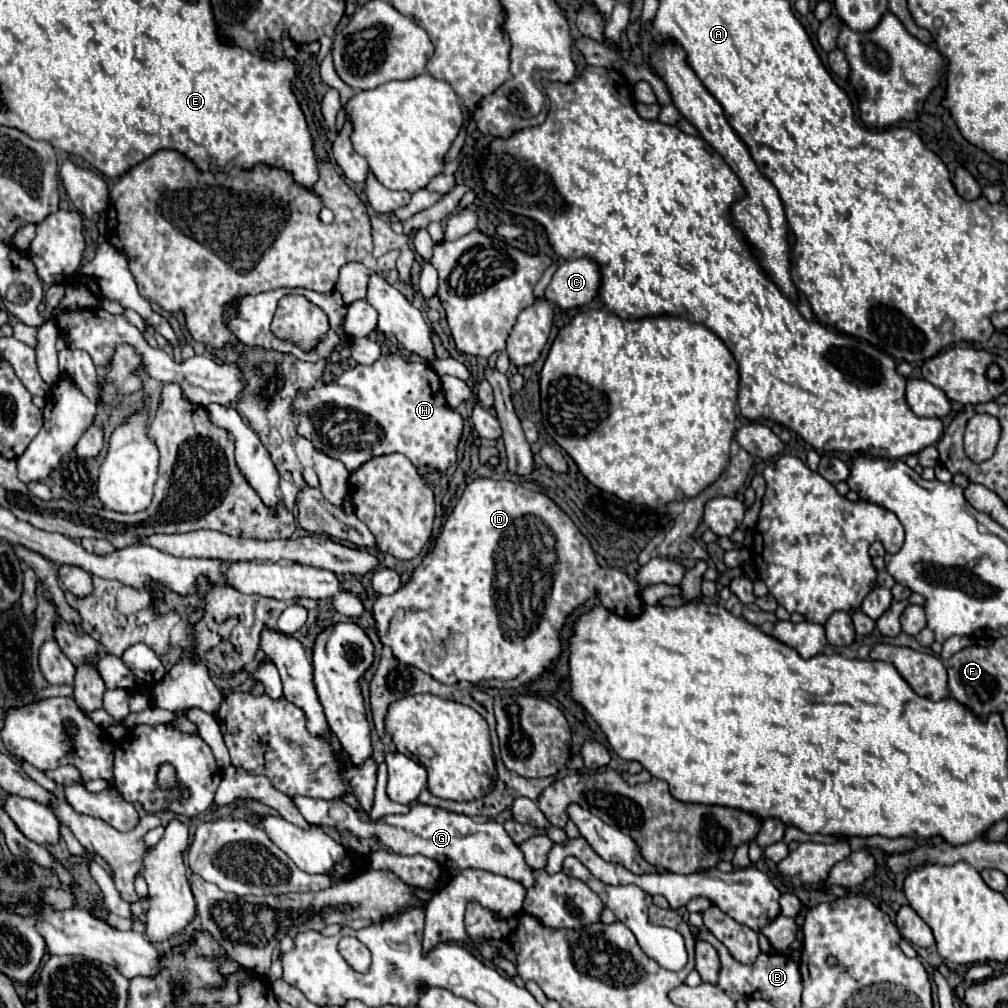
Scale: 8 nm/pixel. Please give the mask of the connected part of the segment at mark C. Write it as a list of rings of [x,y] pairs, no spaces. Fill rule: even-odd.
[[[589,259],[563,261],[545,289],[545,299],[561,309],[587,305],[597,297],[601,275]]]

